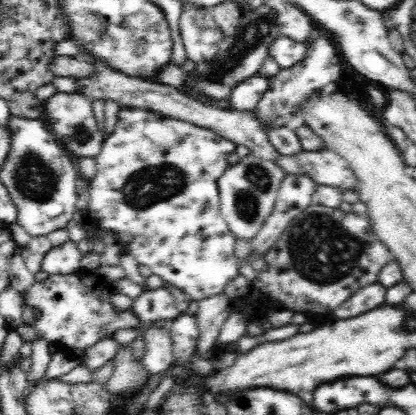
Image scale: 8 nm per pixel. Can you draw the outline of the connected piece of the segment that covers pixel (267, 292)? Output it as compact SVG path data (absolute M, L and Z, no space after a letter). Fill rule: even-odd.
M312 204L295 220L288 229L275 241L263 259L267 264L265 271L258 271L257 279L251 282L251 293L236 302L236 313L246 315L250 321L261 321L273 308L293 310L294 312L315 312L321 319L330 318L330 314L343 301L347 301L359 289L377 283L379 273L384 265L394 261L395 256L387 250L387 246L372 231L369 217L366 214L344 213L341 209L333 209L323 205Z

